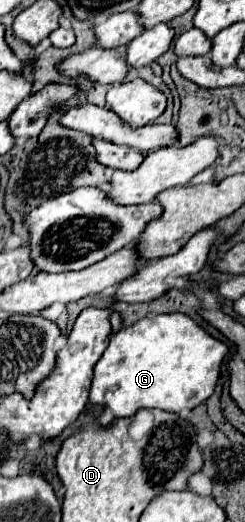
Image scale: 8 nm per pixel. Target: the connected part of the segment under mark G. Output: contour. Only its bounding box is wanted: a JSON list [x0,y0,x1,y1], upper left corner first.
[89,313,229,427]

